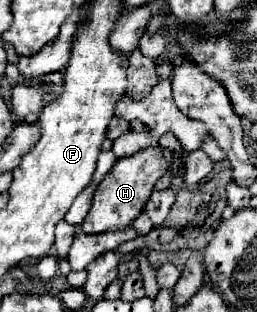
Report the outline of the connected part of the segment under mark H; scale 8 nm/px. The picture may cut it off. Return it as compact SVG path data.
M145 148L133 156L127 158L119 158L115 162L115 166L107 172L107 176L103 178L103 182L97 186L95 194L93 194L93 202L91 208L81 224L81 228L87 234L101 234L113 226L129 226L133 224L133 220L143 212L155 182L167 172L169 164L163 156L163 150L157 148Z

